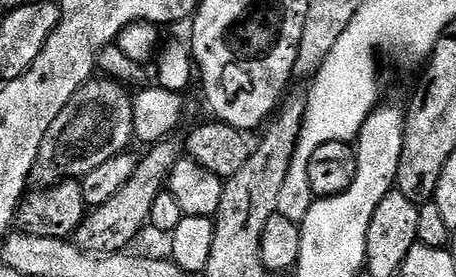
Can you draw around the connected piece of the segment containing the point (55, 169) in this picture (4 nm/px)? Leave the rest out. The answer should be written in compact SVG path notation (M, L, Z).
M92 79L69 99L65 111L53 119L53 127L37 151L37 163L31 181L39 187L59 185L62 181L82 179L93 167L101 167L105 159L128 152L135 137L135 102L132 94L118 81Z

